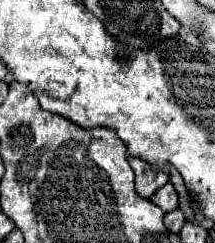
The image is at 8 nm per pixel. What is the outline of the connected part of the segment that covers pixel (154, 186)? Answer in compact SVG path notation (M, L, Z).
M130 157L128 161L136 173L136 193L140 197L150 199L162 185L166 185L170 181L168 173L158 171L156 167L150 167L146 161L142 161L138 157Z

